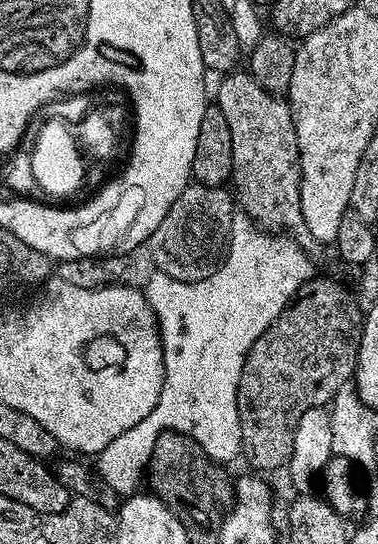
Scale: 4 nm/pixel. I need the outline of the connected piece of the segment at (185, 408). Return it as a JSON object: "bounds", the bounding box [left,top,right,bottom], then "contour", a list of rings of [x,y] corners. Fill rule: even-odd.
{"bounds":[96,213,315,497],"contour":[[[245,213],[235,214],[234,224],[230,230],[230,245],[218,269],[209,275],[207,279],[201,279],[195,283],[185,283],[184,281],[176,281],[172,277],[156,273],[146,282],[144,294],[146,300],[150,302],[150,308],[154,310],[154,315],[158,318],[158,333],[162,340],[162,360],[164,361],[164,385],[160,393],[160,401],[156,401],[156,409],[152,409],[152,413],[148,413],[148,417],[144,417],[144,421],[140,421],[140,425],[136,425],[132,429],[128,429],[128,433],[120,433],[120,437],[116,437],[116,441],[112,441],[105,449],[96,457],[96,475],[105,486],[111,487],[119,497],[129,497],[139,490],[138,487],[143,486],[144,476],[148,471],[150,462],[150,454],[156,445],[156,441],[160,436],[166,434],[167,431],[175,431],[178,435],[187,435],[196,440],[200,445],[200,449],[204,449],[204,453],[208,453],[211,463],[219,465],[230,465],[234,458],[242,455],[242,438],[240,437],[240,413],[236,405],[236,397],[238,396],[238,386],[240,385],[240,373],[242,366],[246,360],[246,354],[252,349],[252,345],[262,334],[272,325],[272,321],[276,321],[276,317],[280,317],[280,313],[285,307],[297,296],[298,290],[308,282],[315,278],[314,263],[306,256],[306,251],[297,243],[297,238],[291,237],[286,233],[271,233],[257,226],[253,219]]]}

